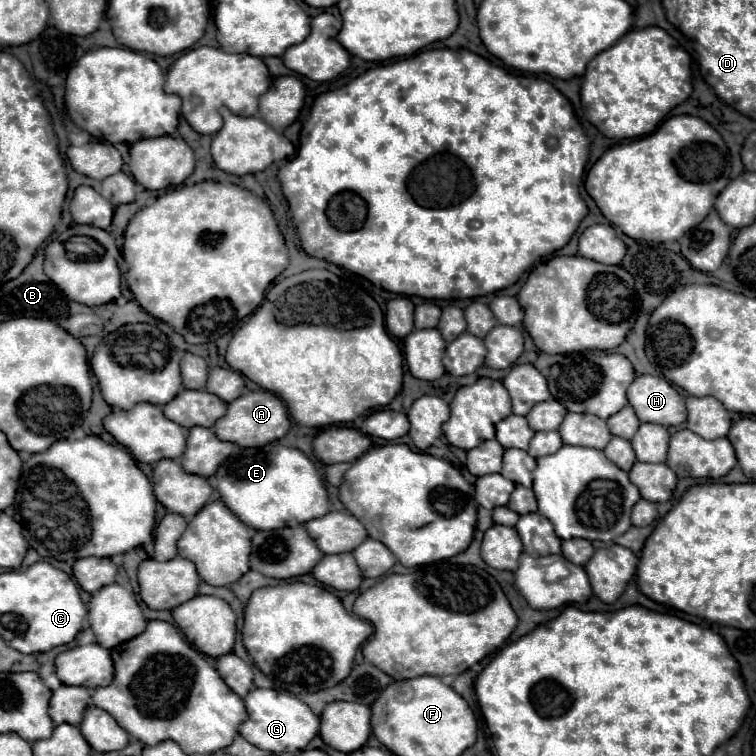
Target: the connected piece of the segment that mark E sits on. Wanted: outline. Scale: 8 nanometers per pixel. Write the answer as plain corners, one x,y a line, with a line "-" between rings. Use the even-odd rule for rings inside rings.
267,444
261,448
241,448
217,470
217,492
227,508
255,530
277,530
321,518
329,510
327,490
315,464
297,448

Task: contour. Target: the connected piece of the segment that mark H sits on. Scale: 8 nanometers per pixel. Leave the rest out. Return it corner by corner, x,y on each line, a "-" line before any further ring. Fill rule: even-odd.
637,376
627,388
627,398
641,422
679,426
687,418
685,398
661,376

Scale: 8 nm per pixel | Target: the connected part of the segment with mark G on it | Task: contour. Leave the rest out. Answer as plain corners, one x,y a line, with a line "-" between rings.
253,688
245,696
245,706
247,706
249,718
247,718
247,722
241,724
239,734
247,742
255,744
261,750
267,750
273,754
303,750
309,744
309,740
315,738
319,732
319,716
315,716
305,702
301,702
290,692
269,688

